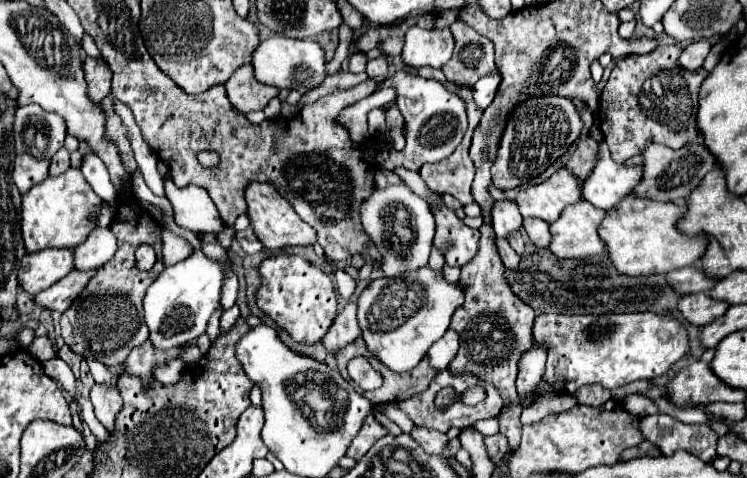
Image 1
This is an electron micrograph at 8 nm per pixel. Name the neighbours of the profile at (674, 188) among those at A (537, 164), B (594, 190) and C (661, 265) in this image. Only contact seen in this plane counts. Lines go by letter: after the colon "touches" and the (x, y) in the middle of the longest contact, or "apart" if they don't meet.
A: apart
B: touches (640, 179)
C: touches (655, 200)

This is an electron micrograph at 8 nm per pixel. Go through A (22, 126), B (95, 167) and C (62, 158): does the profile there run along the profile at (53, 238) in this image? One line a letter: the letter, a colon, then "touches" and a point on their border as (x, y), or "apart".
A: touches (34, 185)
B: touches (91, 186)
C: touches (60, 173)

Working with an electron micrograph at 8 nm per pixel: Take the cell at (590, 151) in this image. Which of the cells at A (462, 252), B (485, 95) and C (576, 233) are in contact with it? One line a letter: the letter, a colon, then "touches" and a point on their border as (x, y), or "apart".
A: apart
B: apart
C: apart

